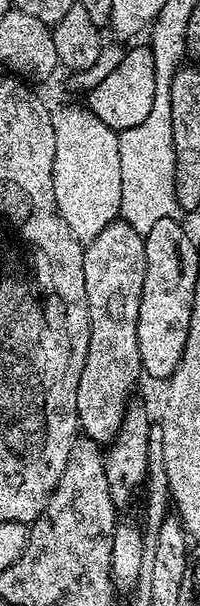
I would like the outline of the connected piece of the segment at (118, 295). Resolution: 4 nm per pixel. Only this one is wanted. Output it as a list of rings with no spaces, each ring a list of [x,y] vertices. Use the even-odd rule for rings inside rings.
[[[116,218],[103,227],[99,236],[84,245],[83,282],[87,286],[87,306],[89,307],[89,345],[83,374],[79,374],[77,387],[77,422],[80,431],[88,439],[105,446],[115,438],[123,422],[125,407],[134,395],[133,387],[137,379],[142,379],[141,359],[139,358],[139,298],[143,294],[143,278],[147,270],[147,250],[145,237],[123,218]]]

